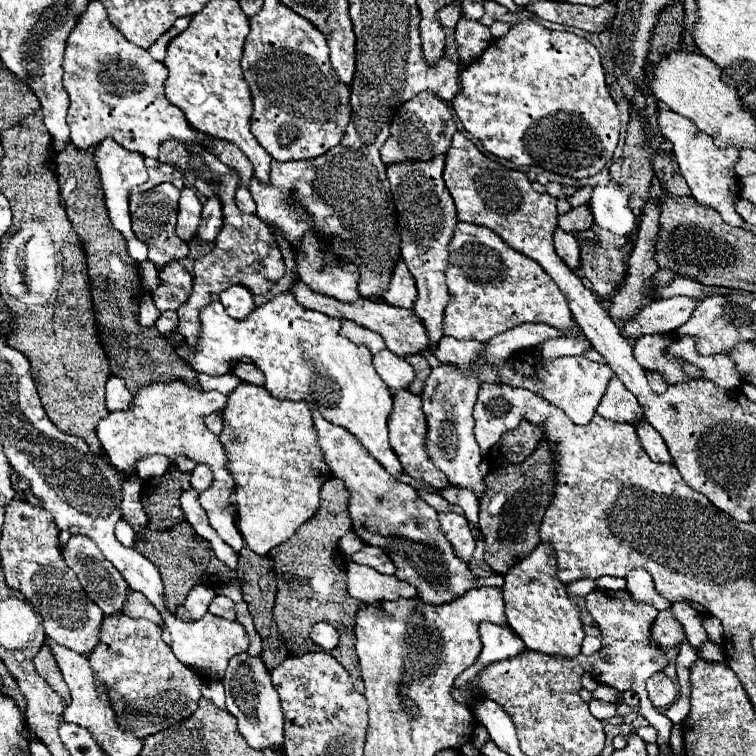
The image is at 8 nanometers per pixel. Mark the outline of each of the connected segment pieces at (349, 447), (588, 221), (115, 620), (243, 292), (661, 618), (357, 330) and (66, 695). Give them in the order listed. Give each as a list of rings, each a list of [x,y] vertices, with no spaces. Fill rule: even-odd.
[[[312,410],[312,414],[324,460],[330,464],[332,476],[340,478],[350,494],[348,514],[356,536],[364,544],[382,548],[396,564],[396,576],[412,584],[426,604],[446,604],[464,596],[468,590],[478,588],[478,576],[470,570],[466,560],[456,556],[442,532],[438,512],[430,508],[414,488],[394,480],[394,476],[390,476],[362,446],[358,446],[348,432],[344,432],[344,428],[324,420],[318,410]]]
[[[586,206],[572,208],[570,212],[558,216],[558,226],[560,226],[564,232],[570,232],[570,234],[588,230],[592,224],[594,224],[594,218],[590,216],[590,210],[588,210]]]
[[[122,612],[104,616],[98,646],[88,660],[94,678],[106,686],[120,730],[132,732],[140,740],[194,714],[202,698],[200,676],[176,660],[162,640],[162,628],[150,620],[134,620]]]
[[[234,284],[228,290],[224,290],[220,294],[220,302],[224,304],[226,312],[232,318],[246,318],[250,310],[254,310],[254,298],[252,292],[242,286],[242,284]]]
[[[662,610],[652,628],[650,628],[650,638],[660,644],[660,646],[678,646],[684,640],[684,628],[682,624],[676,620],[676,616],[672,614],[672,610]]]
[[[341,319],[340,322],[342,322],[342,334],[348,340],[352,340],[354,344],[366,346],[372,354],[376,354],[376,352],[380,352],[380,350],[386,348],[386,344],[384,344],[384,340],[380,338],[378,332],[372,332],[368,328],[362,328],[360,324],[356,324],[352,320]]]
[[[42,644],[42,648],[38,650],[38,654],[34,656],[34,666],[36,666],[36,672],[50,684],[50,688],[66,702],[70,704],[70,690],[66,688],[66,682],[64,682],[64,676],[58,668],[58,664],[54,662],[54,654],[52,654],[52,648],[48,644]]]

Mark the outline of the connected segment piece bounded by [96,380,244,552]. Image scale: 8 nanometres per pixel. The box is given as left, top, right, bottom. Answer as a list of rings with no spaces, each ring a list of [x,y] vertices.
[[[170,380],[170,382],[154,382],[148,386],[140,386],[136,396],[132,398],[132,406],[128,410],[110,412],[98,426],[96,434],[102,442],[104,454],[110,460],[114,468],[120,468],[126,474],[136,472],[138,460],[152,456],[152,454],[164,454],[168,458],[184,456],[196,464],[206,464],[212,474],[214,482],[205,491],[199,494],[199,502],[208,514],[210,526],[218,532],[218,536],[230,544],[236,552],[244,546],[242,536],[236,530],[236,484],[232,478],[232,472],[228,468],[228,454],[224,452],[224,446],[220,438],[208,430],[204,424],[204,418],[212,412],[220,412],[226,406],[226,396],[220,392],[198,392],[196,388],[190,388],[182,380]]]

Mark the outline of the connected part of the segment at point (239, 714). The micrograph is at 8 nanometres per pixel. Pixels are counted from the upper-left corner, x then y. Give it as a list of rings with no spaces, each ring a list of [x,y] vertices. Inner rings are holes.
[[[248,652],[232,656],[224,676],[224,688],[226,688],[226,710],[238,720],[238,728],[252,748],[262,750],[282,744],[284,716],[280,710],[280,698],[270,682],[270,670],[266,668],[262,656],[250,656]]]

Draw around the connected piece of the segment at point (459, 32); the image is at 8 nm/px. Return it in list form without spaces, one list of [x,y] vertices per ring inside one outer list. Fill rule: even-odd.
[[[461,11],[458,26],[456,26],[456,52],[462,64],[474,62],[492,42],[490,28],[480,22],[466,20]]]

